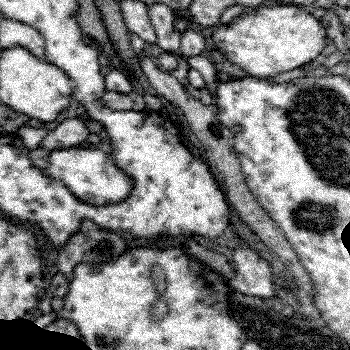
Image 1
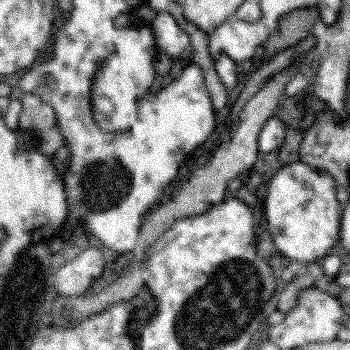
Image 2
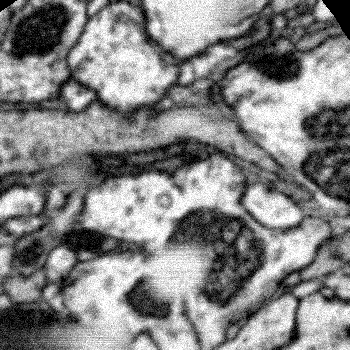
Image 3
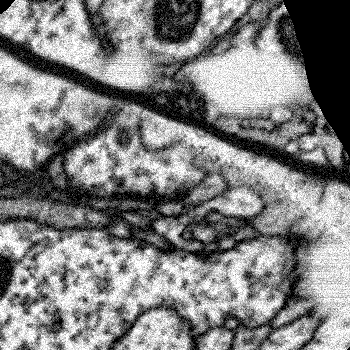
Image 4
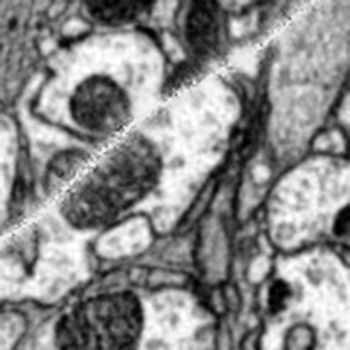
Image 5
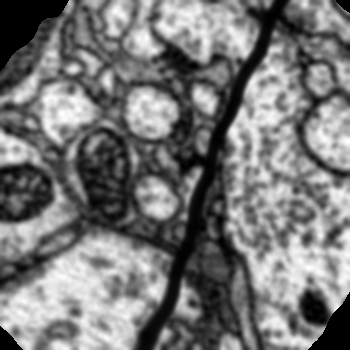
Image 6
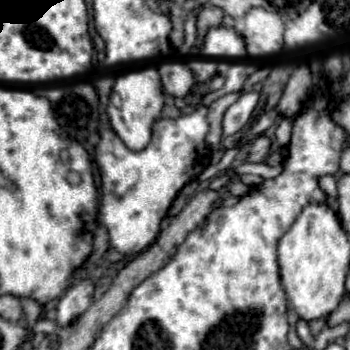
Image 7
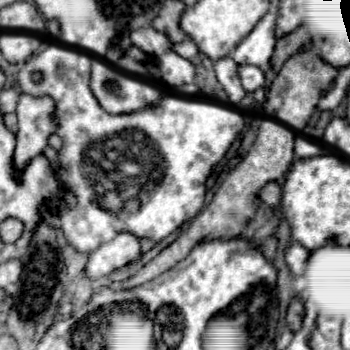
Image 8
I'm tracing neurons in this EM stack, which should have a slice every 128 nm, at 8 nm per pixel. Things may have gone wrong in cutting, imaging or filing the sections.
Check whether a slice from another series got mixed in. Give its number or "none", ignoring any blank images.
none

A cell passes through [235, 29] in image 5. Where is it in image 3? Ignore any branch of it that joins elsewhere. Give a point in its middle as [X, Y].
[19, 226]

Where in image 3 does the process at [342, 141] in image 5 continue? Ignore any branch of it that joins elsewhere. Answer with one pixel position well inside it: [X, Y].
[77, 96]

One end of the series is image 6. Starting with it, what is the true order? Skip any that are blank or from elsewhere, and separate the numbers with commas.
6, 4, 7, 1, 2, 8, 3, 5

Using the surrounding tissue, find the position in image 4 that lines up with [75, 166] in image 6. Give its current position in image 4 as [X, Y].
[180, 84]

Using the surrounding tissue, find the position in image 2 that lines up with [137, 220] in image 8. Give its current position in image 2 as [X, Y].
[113, 226]

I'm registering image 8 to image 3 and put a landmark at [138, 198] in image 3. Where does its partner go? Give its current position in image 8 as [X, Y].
[217, 120]

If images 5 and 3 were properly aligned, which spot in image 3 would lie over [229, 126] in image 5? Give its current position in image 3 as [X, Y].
[112, 190]

